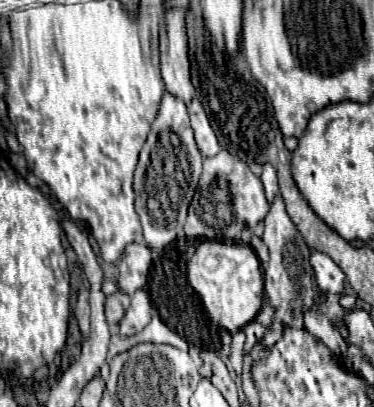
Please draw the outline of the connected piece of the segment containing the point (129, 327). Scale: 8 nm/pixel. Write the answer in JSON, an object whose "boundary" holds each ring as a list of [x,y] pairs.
{"boundary":[[[140,289],[132,295],[132,303],[126,309],[126,313],[118,325],[118,335],[122,335],[122,337],[136,335],[148,323],[150,323],[150,297],[146,291]]]}

